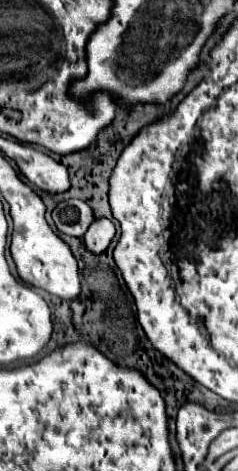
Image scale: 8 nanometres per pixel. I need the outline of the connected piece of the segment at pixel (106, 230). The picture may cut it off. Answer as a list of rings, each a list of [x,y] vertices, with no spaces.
[[[98,218],[96,222],[92,222],[92,226],[88,228],[88,232],[84,234],[84,244],[86,244],[86,248],[90,252],[100,254],[112,242],[114,232],[116,232],[116,228],[114,228],[114,224],[108,218]]]

